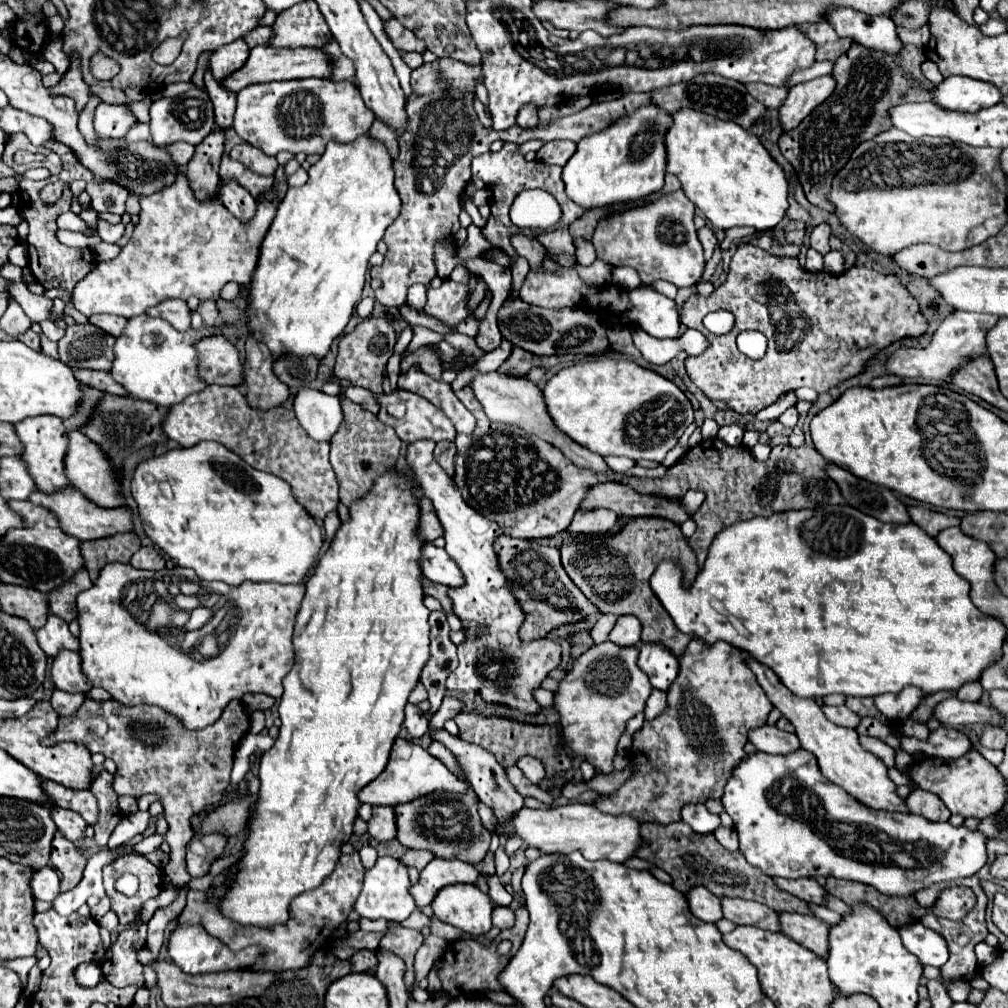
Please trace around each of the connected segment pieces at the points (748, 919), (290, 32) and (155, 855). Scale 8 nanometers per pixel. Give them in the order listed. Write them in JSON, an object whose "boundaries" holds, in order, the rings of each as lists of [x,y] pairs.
{"boundaries":[[[[722,898],[724,918],[736,926],[758,926],[768,932],[780,932],[780,920],[774,910],[752,900],[740,898]]],[[[300,2],[278,14],[274,22],[276,36],[270,46],[276,48],[302,48],[324,46],[332,40],[332,34],[318,10],[316,2]]],[[[160,848],[154,850],[152,854],[142,854],[142,856],[148,858],[148,860],[150,860],[154,866],[158,866],[158,868],[164,868],[164,866],[170,862],[170,856],[168,856],[164,850],[160,850]]]]}

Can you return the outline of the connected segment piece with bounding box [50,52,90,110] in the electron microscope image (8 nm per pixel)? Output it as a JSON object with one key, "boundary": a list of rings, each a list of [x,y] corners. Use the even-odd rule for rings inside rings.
{"boundary":[[[74,52],[72,58],[74,58],[74,60],[72,60],[72,66],[70,66],[66,78],[62,78],[62,82],[60,82],[58,86],[50,88],[50,92],[52,92],[52,94],[66,94],[66,96],[74,98],[76,108],[82,110],[82,108],[86,106],[86,102],[88,102],[88,94],[90,94],[90,92],[88,92],[88,84],[86,84],[84,78],[82,78],[78,54]]]}

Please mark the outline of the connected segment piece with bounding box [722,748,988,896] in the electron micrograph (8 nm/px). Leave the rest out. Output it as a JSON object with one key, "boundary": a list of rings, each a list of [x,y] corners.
{"boundary":[[[798,748],[790,754],[766,754],[766,752],[756,752],[748,758],[742,760],[742,764],[734,770],[730,782],[726,784],[726,792],[724,792],[724,808],[726,812],[732,816],[734,820],[734,828],[740,836],[740,852],[742,856],[756,868],[760,868],[766,876],[782,876],[782,878],[844,878],[844,880],[856,880],[862,884],[870,884],[876,890],[880,890],[882,894],[890,894],[890,896],[910,896],[926,886],[932,884],[940,884],[940,882],[950,882],[956,878],[968,878],[972,874],[976,874],[984,864],[986,864],[986,836],[978,830],[968,830],[966,826],[952,826],[950,822],[930,822],[922,816],[914,816],[914,814],[892,814],[892,812],[884,812],[884,810],[866,810],[864,806],[858,806],[858,802],[854,798],[850,798],[842,788],[834,786],[832,782],[824,780],[824,776],[820,774],[820,768],[816,764],[814,754],[806,752],[804,748]]]}

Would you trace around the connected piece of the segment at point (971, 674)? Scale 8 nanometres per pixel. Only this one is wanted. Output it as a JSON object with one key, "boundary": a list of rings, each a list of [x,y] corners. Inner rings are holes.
{"boundary":[[[826,506],[818,510],[788,510],[778,512],[768,518],[752,518],[746,522],[736,522],[722,530],[714,542],[710,544],[708,558],[700,568],[692,588],[686,588],[682,582],[682,570],[676,560],[666,558],[658,564],[650,578],[650,588],[662,602],[662,606],[672,616],[674,624],[680,632],[692,634],[700,638],[706,646],[712,646],[718,640],[728,642],[730,646],[746,652],[756,662],[774,670],[780,682],[796,696],[802,698],[824,698],[828,694],[844,694],[844,696],[878,696],[886,692],[900,692],[906,684],[922,688],[926,694],[934,694],[940,690],[958,690],[966,682],[974,682],[980,678],[982,670],[1000,658],[1002,642],[1004,642],[1004,626],[1002,622],[980,614],[980,610],[970,600],[970,582],[966,582],[952,568],[952,558],[946,554],[934,538],[930,538],[924,530],[918,530],[916,524],[898,526],[884,524],[852,506]]]}

